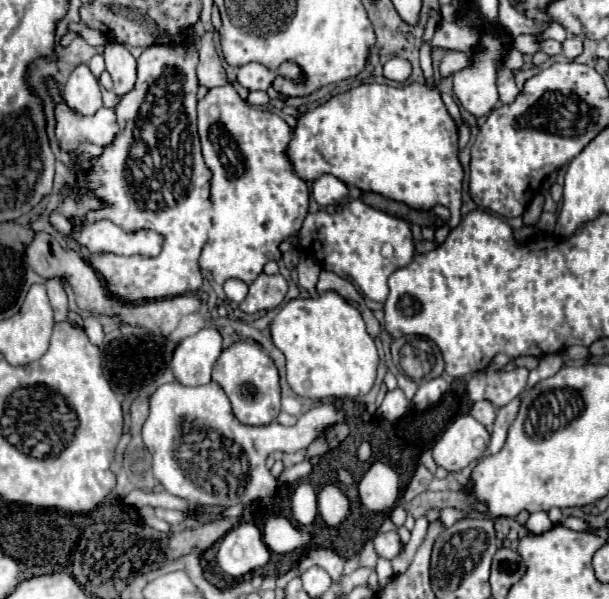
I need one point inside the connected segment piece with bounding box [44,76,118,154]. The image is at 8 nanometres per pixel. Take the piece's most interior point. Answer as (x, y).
(72, 129)

